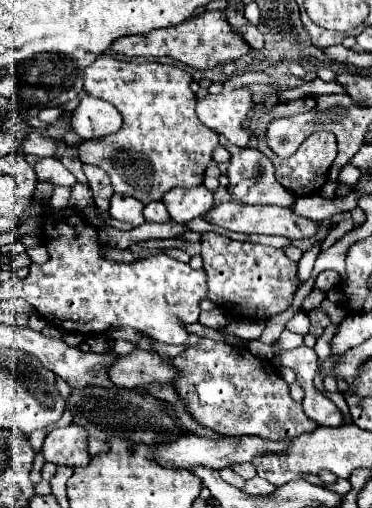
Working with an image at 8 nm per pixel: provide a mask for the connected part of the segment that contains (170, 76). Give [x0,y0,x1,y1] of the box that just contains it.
[79,54,219,204]

